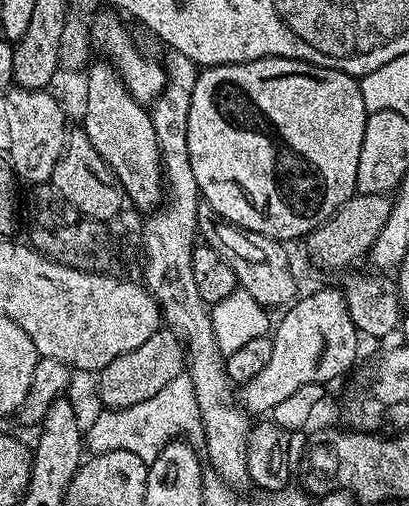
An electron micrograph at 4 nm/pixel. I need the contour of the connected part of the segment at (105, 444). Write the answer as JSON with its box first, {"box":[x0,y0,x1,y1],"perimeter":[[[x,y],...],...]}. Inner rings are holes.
{"box":[84,373,202,463],"perimeter":[[[183,373],[168,381],[156,397],[148,397],[148,401],[140,401],[140,405],[131,407],[120,407],[117,409],[99,410],[94,424],[88,427],[84,439],[89,450],[94,453],[104,451],[127,451],[136,453],[140,461],[151,463],[166,444],[173,443],[179,437],[190,437],[186,435],[202,435],[202,421],[198,414],[198,402],[194,386],[189,374]]]}

